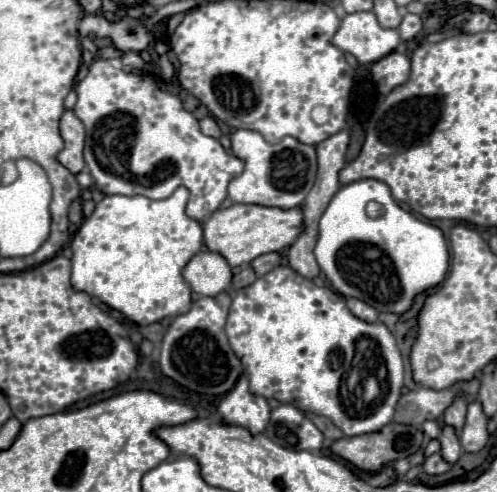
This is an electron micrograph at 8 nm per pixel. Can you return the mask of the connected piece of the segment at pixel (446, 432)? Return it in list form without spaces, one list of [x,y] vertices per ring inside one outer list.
[[[445,425],[439,441],[441,441],[441,457],[445,457],[445,463],[449,463],[449,465],[457,463],[457,459],[461,455],[461,445],[459,445],[459,437],[457,437],[455,429]]]

